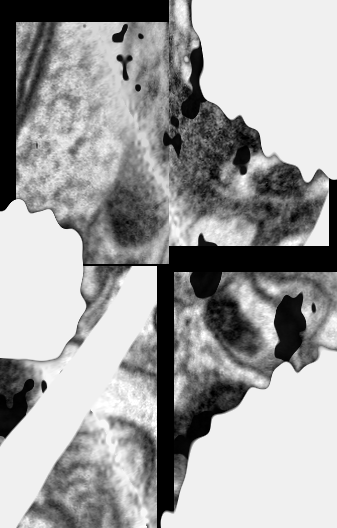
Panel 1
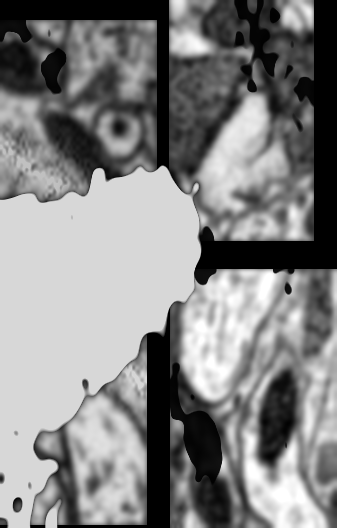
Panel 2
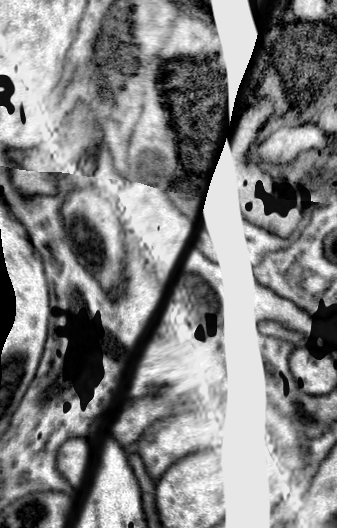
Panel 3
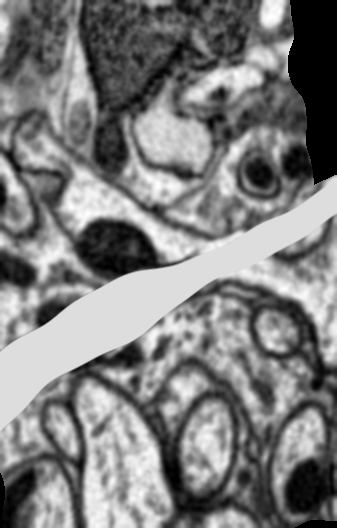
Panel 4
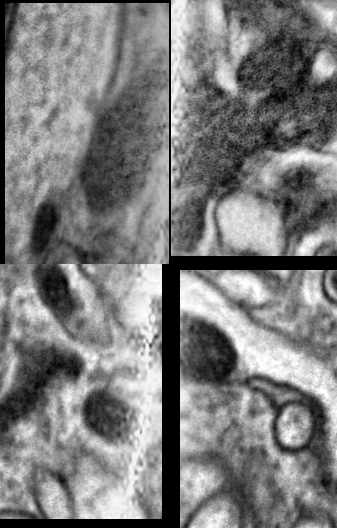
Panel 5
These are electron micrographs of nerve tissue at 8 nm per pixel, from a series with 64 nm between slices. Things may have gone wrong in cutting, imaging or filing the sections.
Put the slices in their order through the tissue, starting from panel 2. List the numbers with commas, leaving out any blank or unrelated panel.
2, 3, 4, 5, 1

